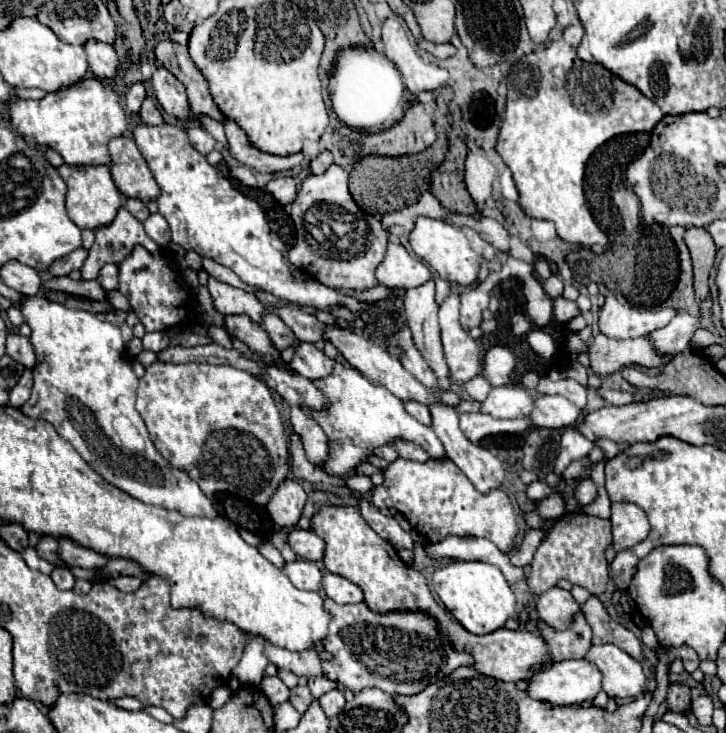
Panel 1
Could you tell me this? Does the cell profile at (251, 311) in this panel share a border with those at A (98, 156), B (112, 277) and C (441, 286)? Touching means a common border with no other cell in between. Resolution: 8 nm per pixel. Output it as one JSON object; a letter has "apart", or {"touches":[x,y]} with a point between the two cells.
{"A":"apart","B":"apart","C":"apart"}

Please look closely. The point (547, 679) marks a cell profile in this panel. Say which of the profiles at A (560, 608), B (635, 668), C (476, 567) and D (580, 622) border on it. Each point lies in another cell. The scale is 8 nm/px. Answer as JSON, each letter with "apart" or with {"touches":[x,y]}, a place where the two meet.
{"A":"apart","B":{"touches":[598,668]},"C":"apart","D":{"touches":[567,659]}}

